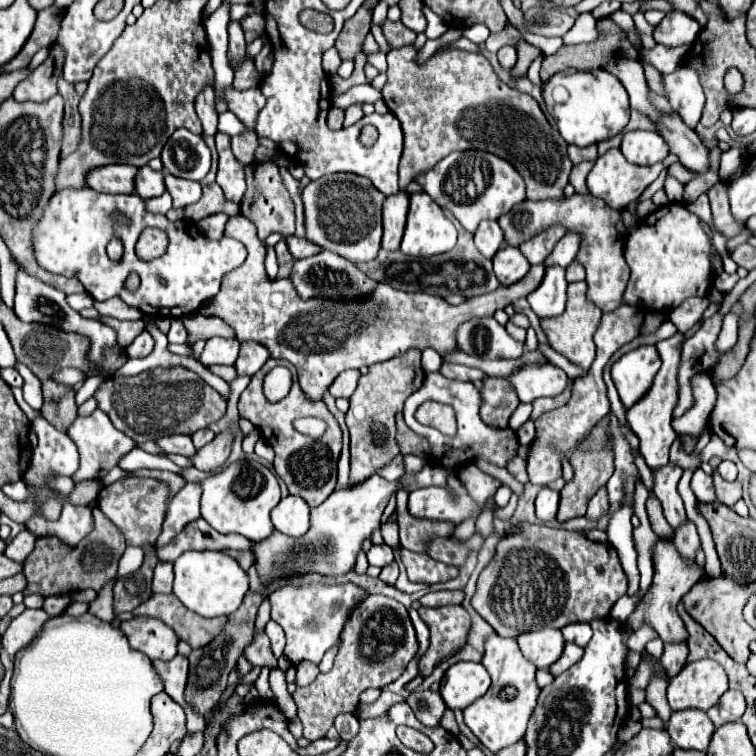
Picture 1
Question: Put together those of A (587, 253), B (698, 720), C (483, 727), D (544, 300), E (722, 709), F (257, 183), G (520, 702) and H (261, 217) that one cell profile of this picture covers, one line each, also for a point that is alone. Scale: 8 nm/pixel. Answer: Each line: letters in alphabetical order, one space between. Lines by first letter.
A
B
C G
D
E
F H

